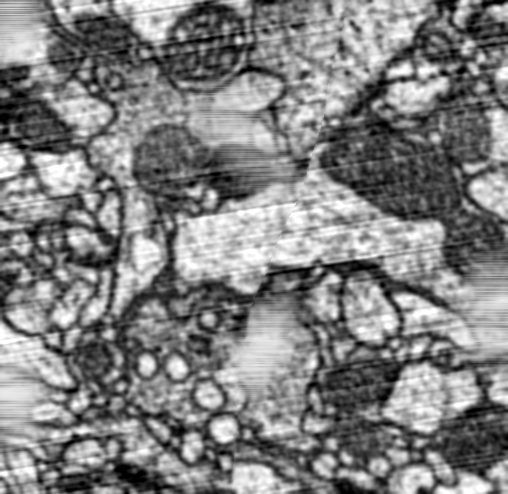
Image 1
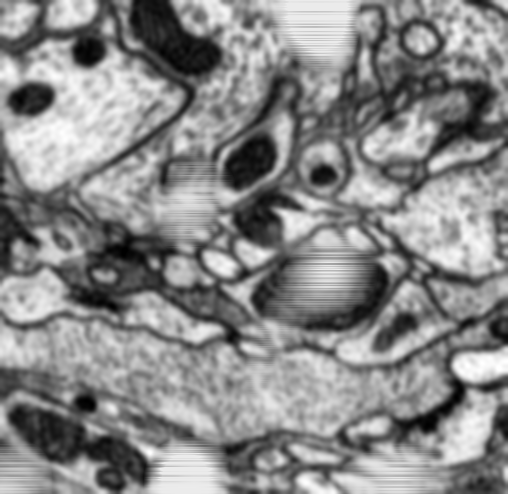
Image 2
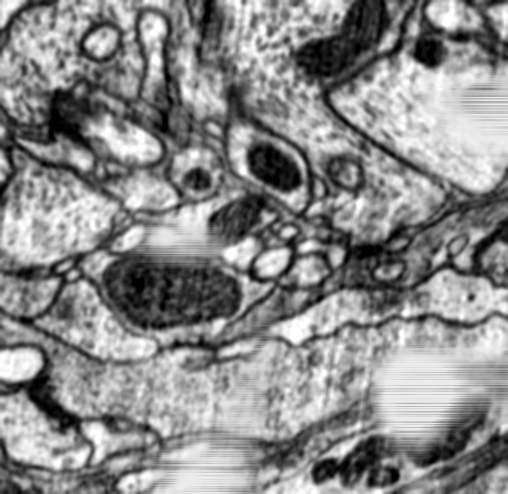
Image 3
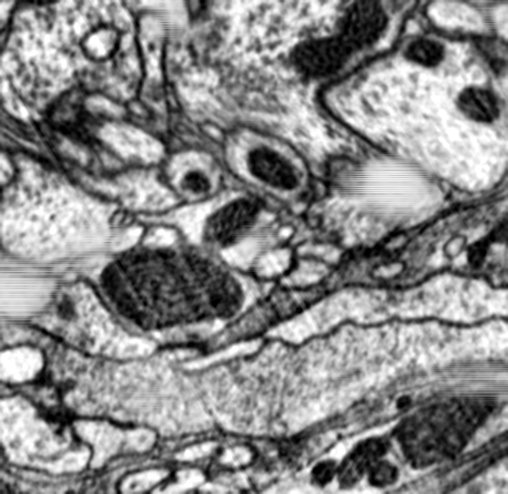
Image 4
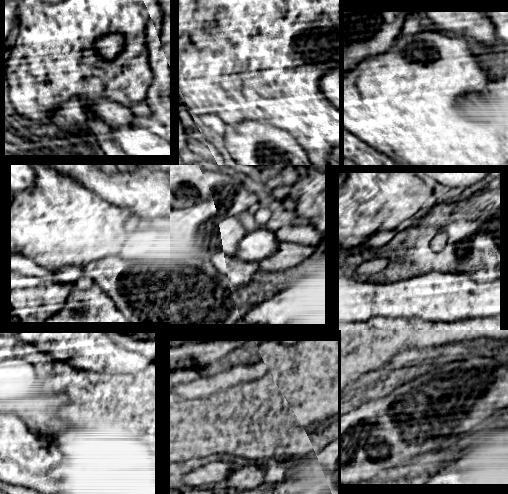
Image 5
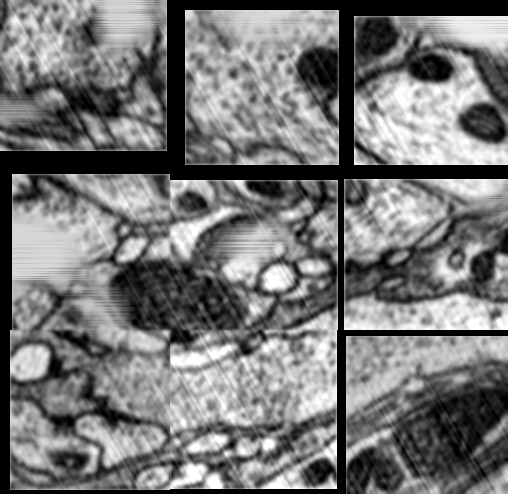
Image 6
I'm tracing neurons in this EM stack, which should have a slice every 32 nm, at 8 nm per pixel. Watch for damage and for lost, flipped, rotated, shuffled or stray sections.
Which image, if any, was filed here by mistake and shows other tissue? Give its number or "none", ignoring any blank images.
1

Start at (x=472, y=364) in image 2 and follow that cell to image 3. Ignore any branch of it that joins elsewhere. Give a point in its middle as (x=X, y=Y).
(x=18, y=366)

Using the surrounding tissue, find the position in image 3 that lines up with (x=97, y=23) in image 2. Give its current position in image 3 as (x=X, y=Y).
(x=425, y=25)

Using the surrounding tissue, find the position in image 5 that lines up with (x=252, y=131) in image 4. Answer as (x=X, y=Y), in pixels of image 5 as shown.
(x=256, y=119)

